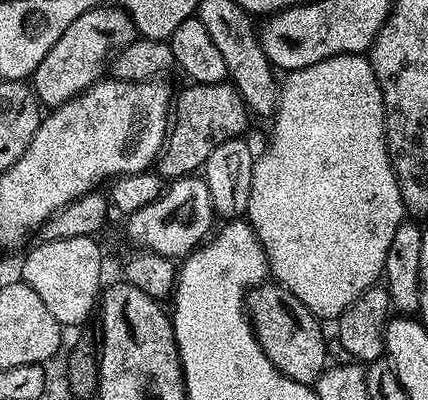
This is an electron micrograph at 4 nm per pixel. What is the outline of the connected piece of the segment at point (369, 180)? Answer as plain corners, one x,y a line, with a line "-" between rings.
344,53
335,55
331,59
323,59
311,67
292,70
284,78
279,89
277,112
272,118
273,134
269,137
269,146
265,154
258,156
253,162
253,178
251,179
251,195
247,220
255,231
259,243
269,260
269,271
272,280
286,289
295,299
303,303
304,307
322,322
340,317
357,298
369,288
378,284
379,278
385,271
387,251
391,247
391,239
395,239
395,231
403,224
407,217
407,210
393,164
389,158
389,144
385,141
385,104
379,83
375,79
375,71
369,66
368,56
359,53

